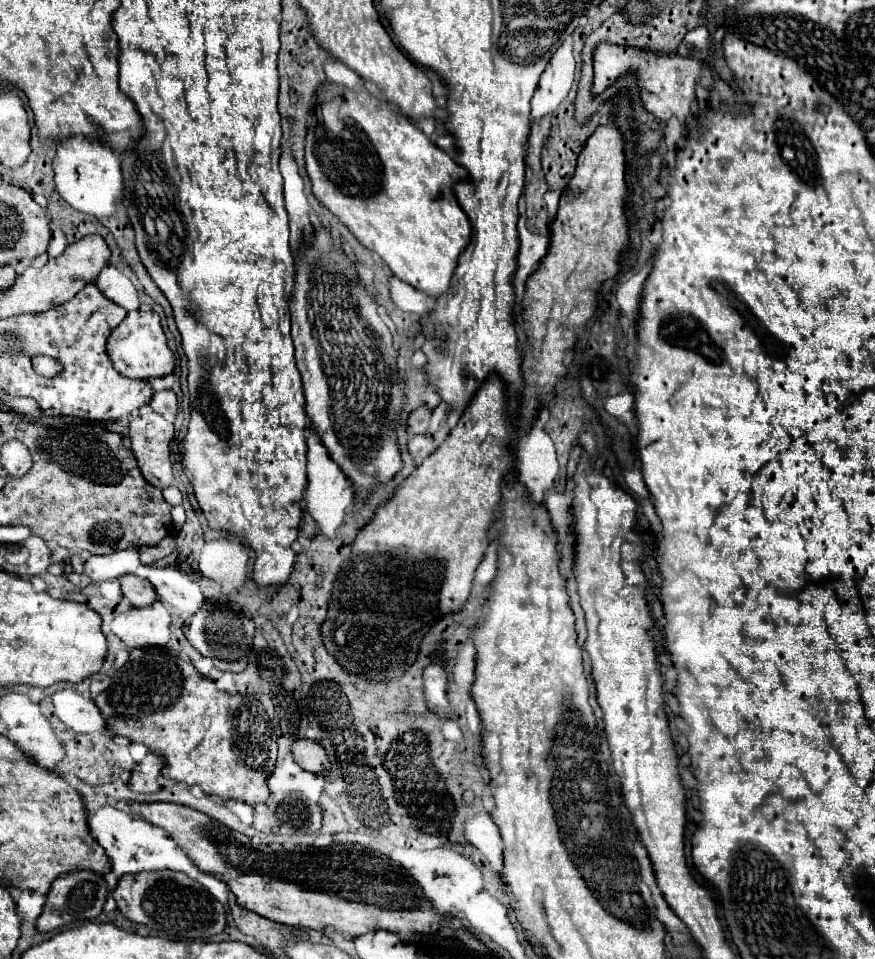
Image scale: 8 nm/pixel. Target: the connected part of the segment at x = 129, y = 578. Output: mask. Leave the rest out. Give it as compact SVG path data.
M127 573L125 577L119 577L119 581L121 581L123 597L127 597L133 607L147 607L147 605L155 603L157 593L147 579L141 579L137 575Z

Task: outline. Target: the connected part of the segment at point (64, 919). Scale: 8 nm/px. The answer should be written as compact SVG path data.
M75 871L65 877L59 877L53 881L53 885L47 893L43 913L37 921L37 929L43 933L49 933L49 931L63 929L63 927L75 927L75 923L79 923L83 919L95 919L103 909L105 897L107 897L105 879L91 871Z

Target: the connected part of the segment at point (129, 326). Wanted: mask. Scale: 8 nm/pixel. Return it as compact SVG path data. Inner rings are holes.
M129 311L127 317L113 329L107 339L107 355L117 369L131 379L151 379L151 377L165 377L173 371L175 355L171 353L165 333L159 323L157 313L143 313L143 311Z

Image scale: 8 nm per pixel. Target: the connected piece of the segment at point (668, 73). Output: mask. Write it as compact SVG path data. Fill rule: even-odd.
M601 43L593 49L593 89L591 89L593 95L603 93L625 73L635 75L637 89L641 93L639 97L641 105L661 121L669 121L671 117L677 117L681 123L687 121L687 117L691 115L691 103L695 101L695 81L699 81L707 91L715 89L719 97L727 103L739 101L733 89L725 85L723 81L715 81L709 67L701 65L697 59L681 57L677 53L657 55L651 51L637 49L637 47L621 47L621 45L611 45L611 43Z

